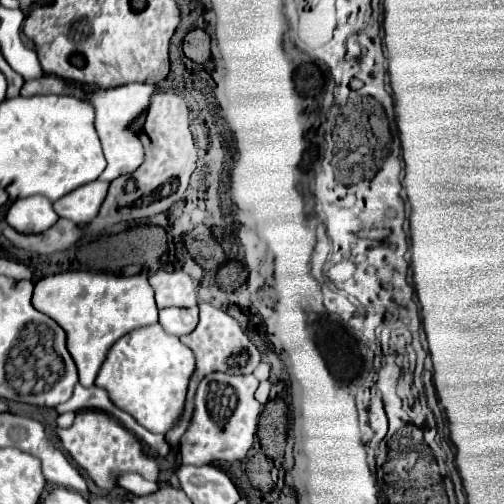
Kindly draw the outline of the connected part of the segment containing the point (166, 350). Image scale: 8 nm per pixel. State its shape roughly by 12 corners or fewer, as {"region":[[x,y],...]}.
{"region":[[159,323],[109,349],[95,385],[165,435],[193,351]]}

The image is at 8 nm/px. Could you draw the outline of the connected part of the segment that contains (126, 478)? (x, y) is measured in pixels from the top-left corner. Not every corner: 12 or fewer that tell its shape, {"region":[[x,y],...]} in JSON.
{"region":[[125,473],[121,487],[147,495],[159,489],[157,483],[145,481],[136,473]]}

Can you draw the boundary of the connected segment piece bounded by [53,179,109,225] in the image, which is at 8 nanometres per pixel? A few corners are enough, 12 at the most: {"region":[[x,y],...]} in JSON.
{"region":[[91,181],[55,201],[59,217],[87,225],[103,205],[107,181]]}

